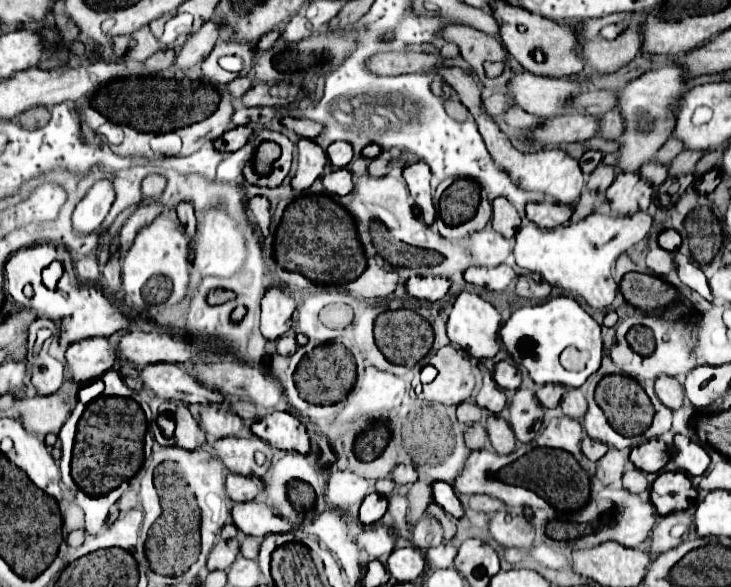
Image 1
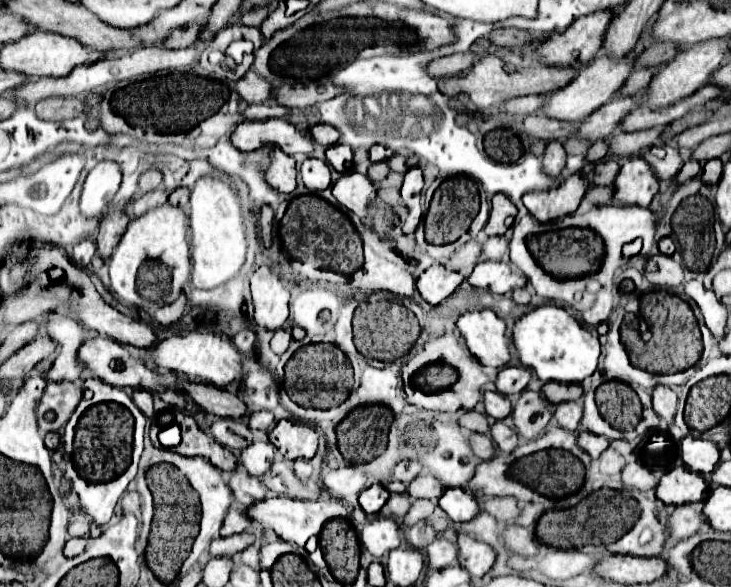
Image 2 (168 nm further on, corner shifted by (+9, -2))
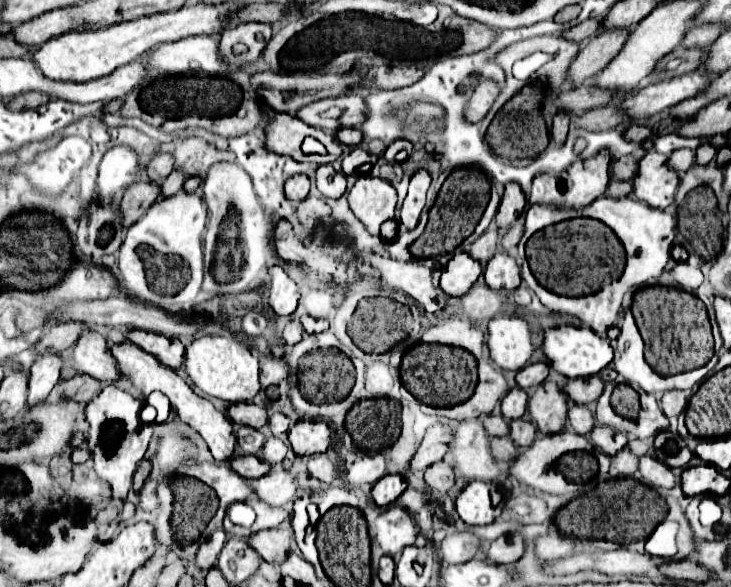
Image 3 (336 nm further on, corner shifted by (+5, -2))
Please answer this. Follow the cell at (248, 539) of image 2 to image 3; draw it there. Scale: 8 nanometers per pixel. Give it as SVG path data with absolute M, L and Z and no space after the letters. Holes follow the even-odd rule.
M291 517L283 520L289 520L288 531L280 528L265 529L265 531L259 531L257 535L253 535L253 537L249 539L249 543L253 543L253 549L255 549L267 563L276 562L280 564L291 551L291 542L294 540L290 521Z

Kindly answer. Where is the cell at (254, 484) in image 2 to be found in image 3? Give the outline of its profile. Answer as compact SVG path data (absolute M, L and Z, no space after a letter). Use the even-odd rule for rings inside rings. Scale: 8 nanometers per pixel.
M296 457L290 469L285 469L283 463L273 465L269 472L261 477L259 483L261 499L265 499L271 506L281 506L291 510L295 496L300 491L296 475L303 469L307 470L306 464L305 457Z

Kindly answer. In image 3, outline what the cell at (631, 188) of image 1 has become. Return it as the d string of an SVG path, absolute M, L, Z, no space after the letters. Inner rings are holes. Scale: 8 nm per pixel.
M649 149L647 155L639 163L639 171L635 175L635 197L649 203L651 207L665 209L673 203L679 175L675 169L667 167L667 155Z

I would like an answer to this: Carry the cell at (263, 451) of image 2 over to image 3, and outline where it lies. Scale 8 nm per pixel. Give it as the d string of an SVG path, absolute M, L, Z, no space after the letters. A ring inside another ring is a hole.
M271 436L267 439L262 448L261 459L271 465L274 465L285 459L287 451L287 445L280 438Z

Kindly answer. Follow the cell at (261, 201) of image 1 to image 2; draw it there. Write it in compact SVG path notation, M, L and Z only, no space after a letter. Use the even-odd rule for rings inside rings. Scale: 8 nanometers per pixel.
M265 205L260 210L260 227L261 227L261 239L266 248L270 247L273 241L273 210Z

